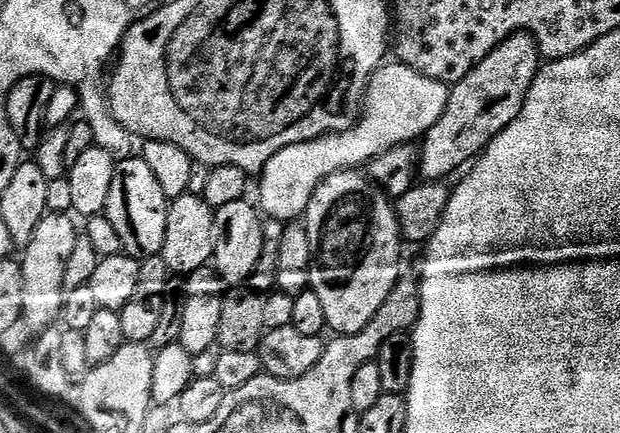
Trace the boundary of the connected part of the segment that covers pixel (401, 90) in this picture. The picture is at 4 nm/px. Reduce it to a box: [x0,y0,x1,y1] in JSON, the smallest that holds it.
[259,61,448,220]

